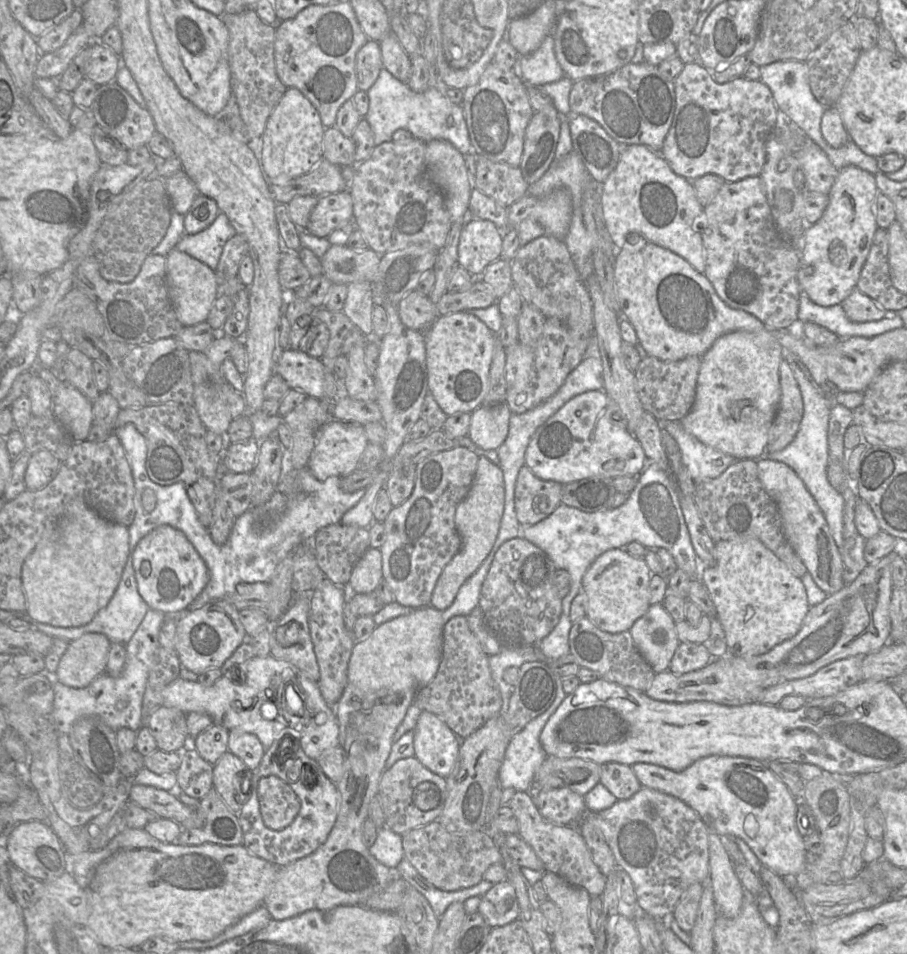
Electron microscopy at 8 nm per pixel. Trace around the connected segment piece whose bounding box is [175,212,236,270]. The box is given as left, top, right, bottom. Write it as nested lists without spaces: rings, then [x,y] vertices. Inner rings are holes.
[[[219,212],[213,223],[203,231],[183,234],[175,248],[216,270],[225,243],[235,233],[228,217]]]

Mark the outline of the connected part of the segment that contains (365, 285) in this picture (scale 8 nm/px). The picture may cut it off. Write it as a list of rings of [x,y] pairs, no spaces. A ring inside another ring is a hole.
[[[367,281],[352,282],[344,303],[344,314],[365,334],[373,334],[372,310],[374,307],[372,284]]]

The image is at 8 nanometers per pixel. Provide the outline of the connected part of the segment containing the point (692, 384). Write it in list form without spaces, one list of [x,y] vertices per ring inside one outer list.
[[[649,356],[641,360],[634,375],[644,410],[658,421],[681,421],[694,404],[701,359],[700,356],[688,356],[678,361],[662,361]]]

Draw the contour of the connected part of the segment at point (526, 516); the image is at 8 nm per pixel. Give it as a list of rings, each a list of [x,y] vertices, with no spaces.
[[[524,465],[518,473],[514,504],[522,525],[534,525],[547,518],[561,504],[563,484],[542,480]]]

